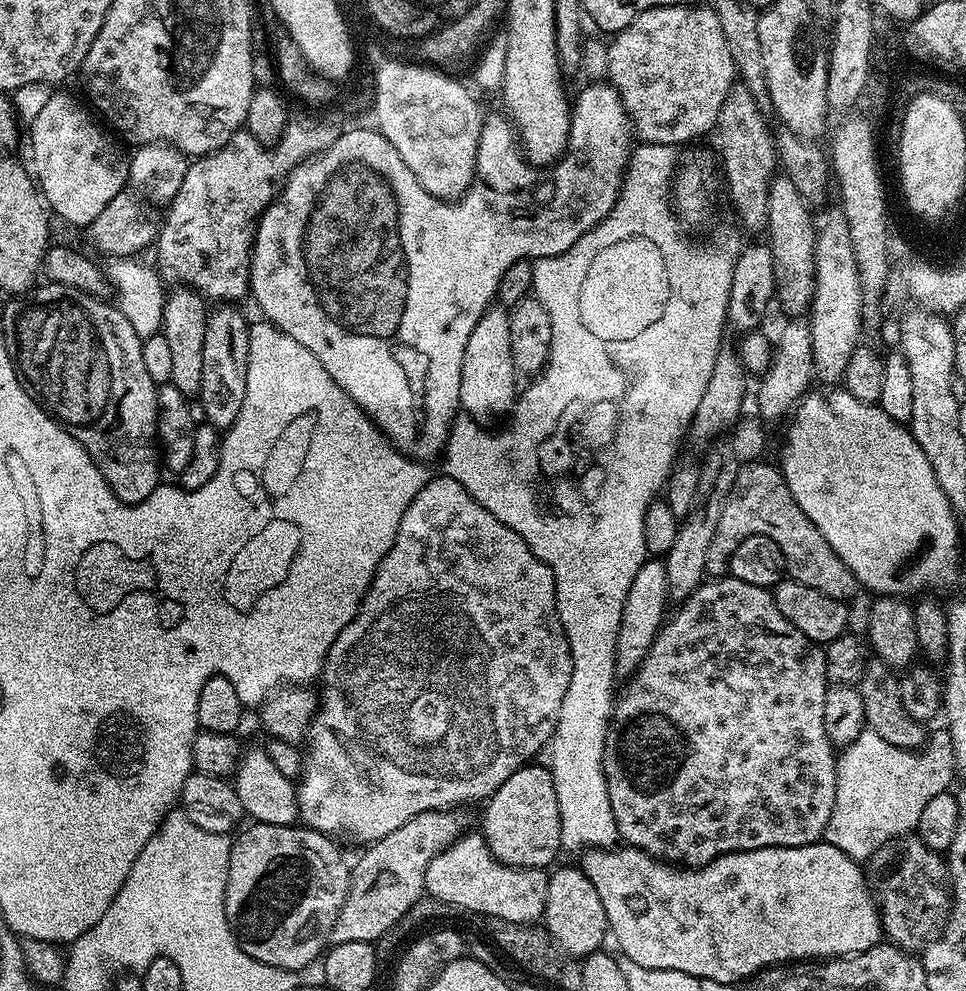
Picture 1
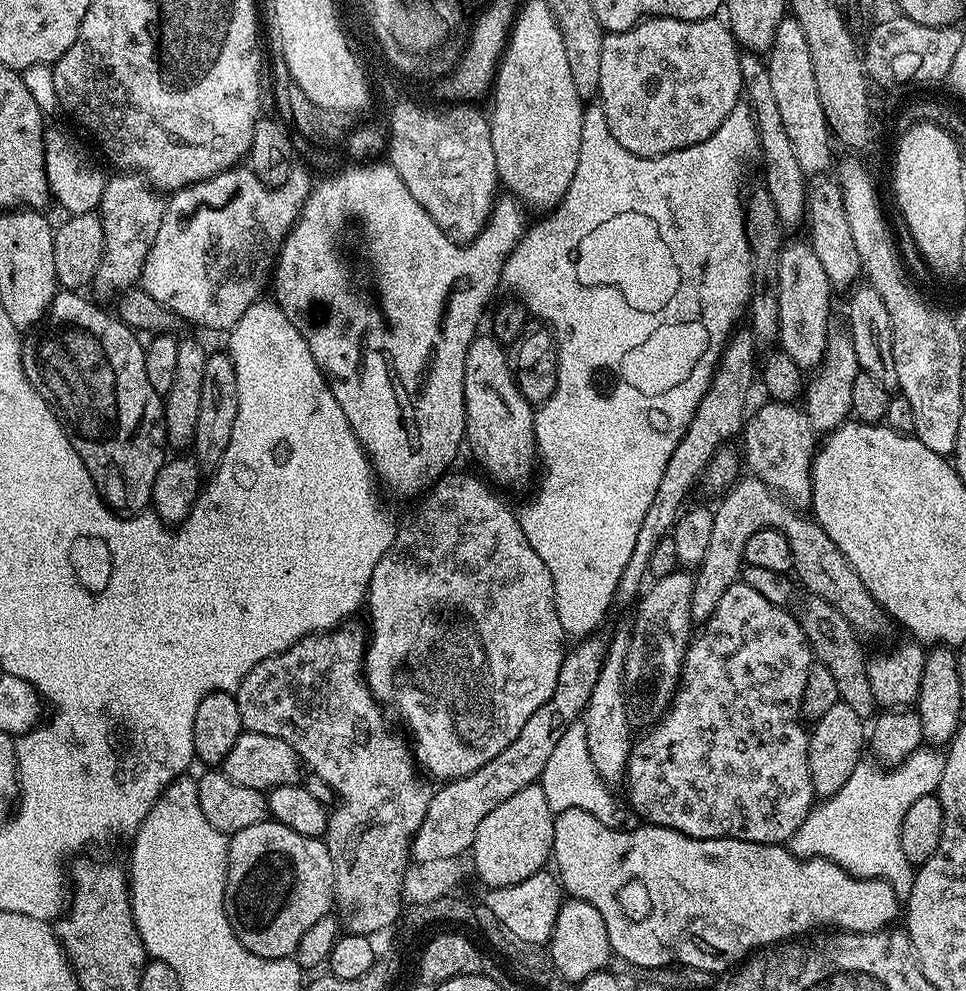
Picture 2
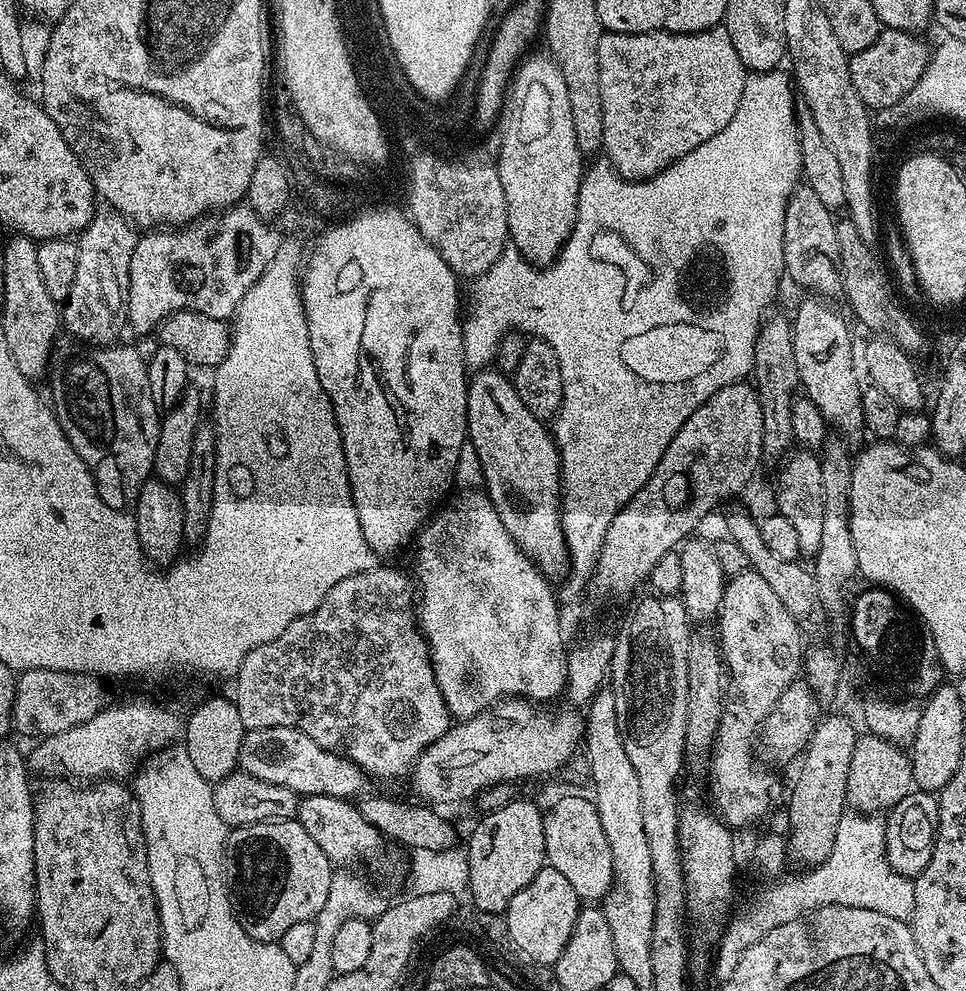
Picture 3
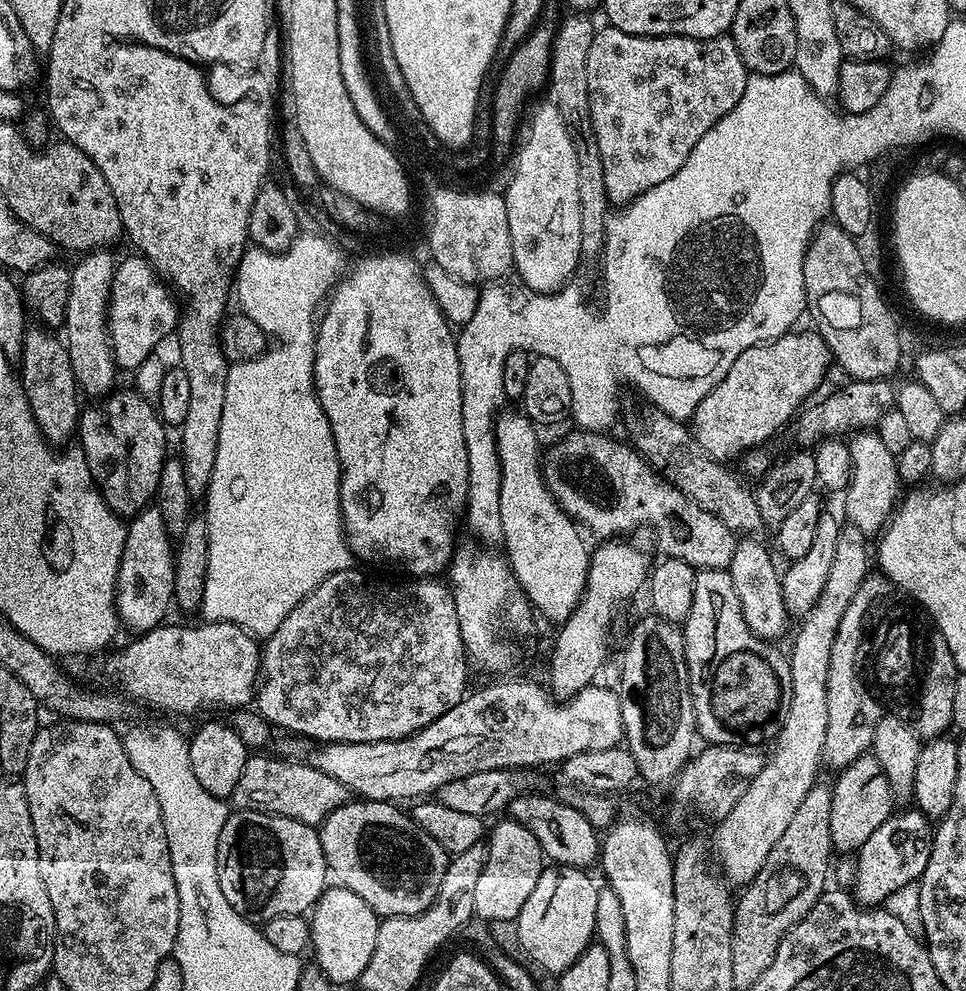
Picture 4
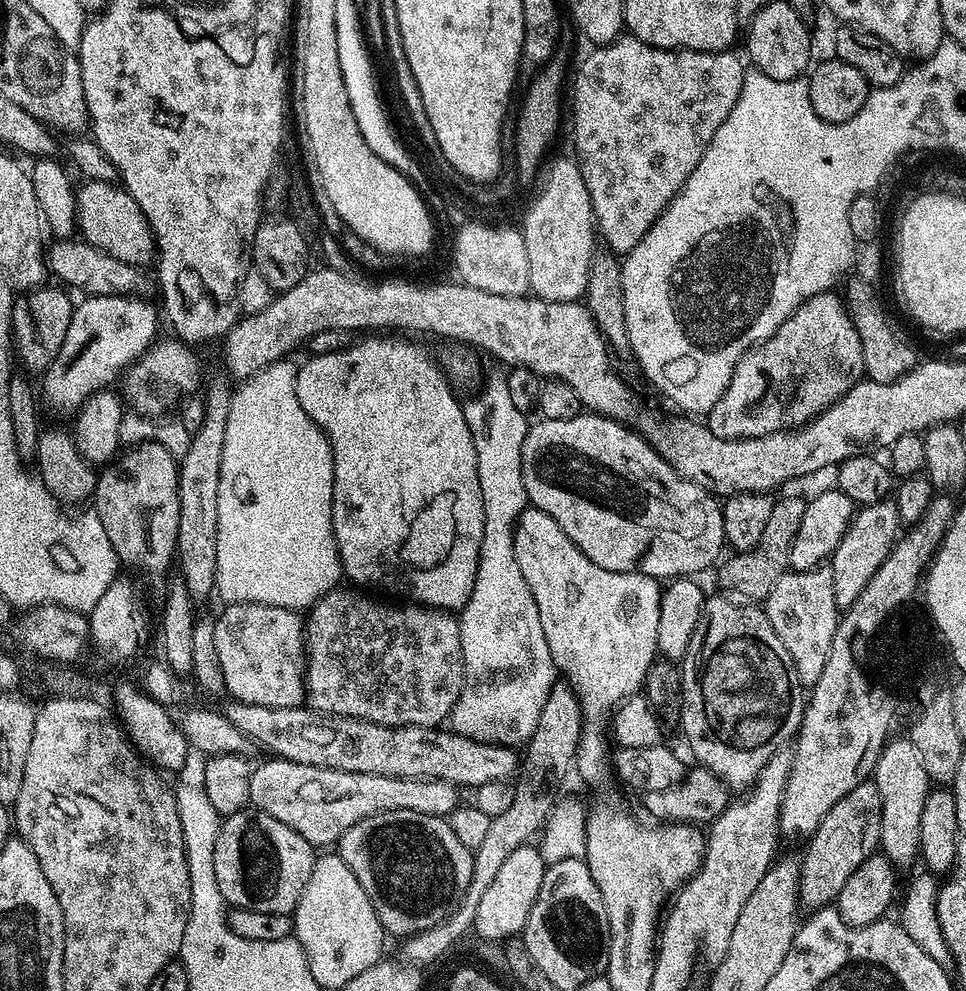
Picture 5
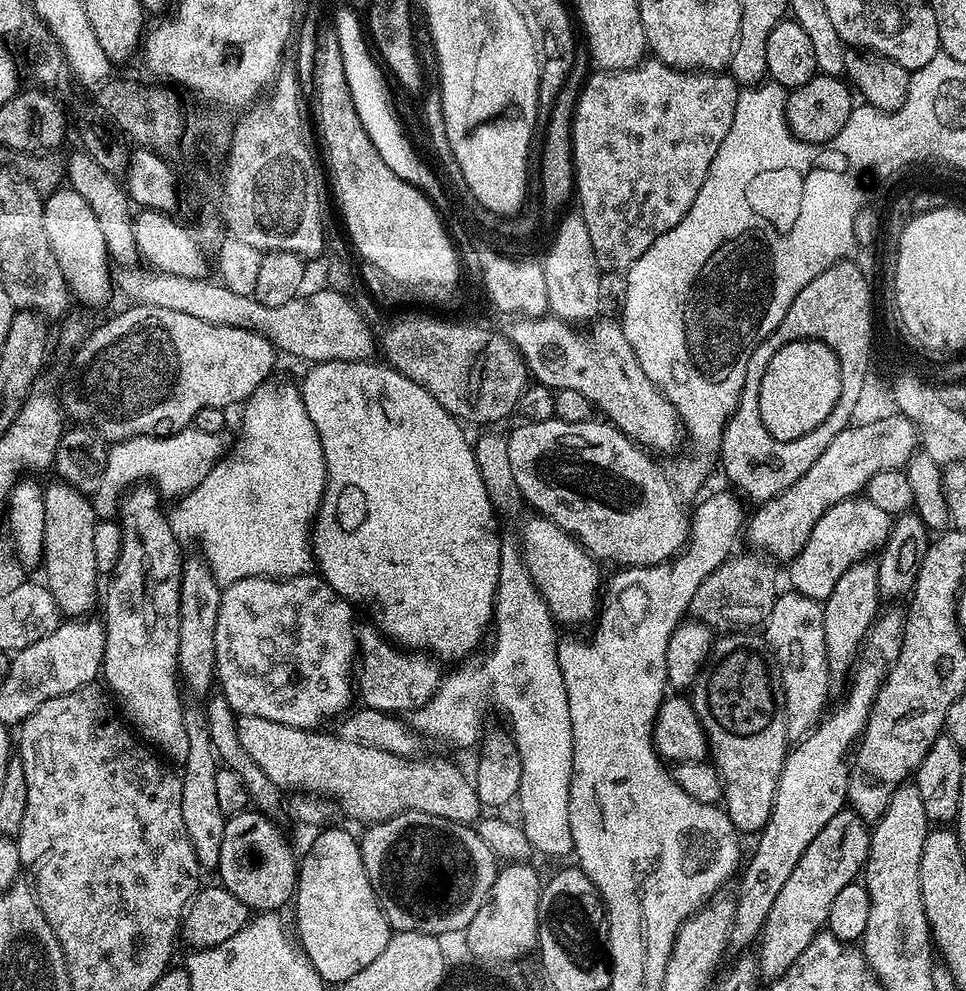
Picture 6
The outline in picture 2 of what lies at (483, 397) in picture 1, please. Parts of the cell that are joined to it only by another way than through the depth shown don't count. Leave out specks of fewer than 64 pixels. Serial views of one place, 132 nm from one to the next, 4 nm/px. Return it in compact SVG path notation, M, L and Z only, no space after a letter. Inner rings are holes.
M490 334L477 335L475 340L470 342L470 346L466 350L466 366L464 367L464 434L466 437L467 447L472 447L472 452L476 455L476 460L497 480L500 484L524 484L532 476L532 467L537 467L538 453L536 451L536 418L534 415L533 405L528 403L526 398L522 398L522 394L518 390L518 386L512 377L510 367L510 356L506 351L505 345L499 344Z

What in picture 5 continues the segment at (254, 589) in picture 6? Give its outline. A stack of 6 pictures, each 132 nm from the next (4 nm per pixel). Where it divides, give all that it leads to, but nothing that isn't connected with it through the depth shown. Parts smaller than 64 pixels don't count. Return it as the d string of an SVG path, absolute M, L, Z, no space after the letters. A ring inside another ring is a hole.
M228 604L221 616L215 617L216 629L214 642L218 646L218 662L222 664L222 678L226 680L227 695L232 700L241 700L247 704L268 704L272 708L294 708L303 705L306 700L304 691L304 665L306 663L306 620L295 608L279 608L265 604Z

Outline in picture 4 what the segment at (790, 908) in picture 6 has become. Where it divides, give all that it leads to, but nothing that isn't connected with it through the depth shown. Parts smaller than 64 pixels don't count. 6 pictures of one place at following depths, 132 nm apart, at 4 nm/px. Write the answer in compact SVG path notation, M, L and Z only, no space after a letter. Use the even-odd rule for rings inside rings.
M865 754L854 763L839 769L836 784L831 785L832 801L830 802L830 838L833 849L837 853L855 853L893 815L894 797L890 790L890 782L877 762L875 756Z

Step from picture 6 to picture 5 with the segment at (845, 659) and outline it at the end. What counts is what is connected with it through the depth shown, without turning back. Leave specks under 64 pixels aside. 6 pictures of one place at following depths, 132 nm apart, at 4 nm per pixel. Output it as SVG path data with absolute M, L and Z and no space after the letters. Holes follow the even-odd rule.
M895 499L875 500L873 504L855 509L842 542L838 542L838 546L832 551L830 557L837 608L848 609L858 598L858 594L866 590L866 582L874 578L874 570L878 570L878 566L886 562L890 550L896 545L900 527L902 528L902 521L896 509Z

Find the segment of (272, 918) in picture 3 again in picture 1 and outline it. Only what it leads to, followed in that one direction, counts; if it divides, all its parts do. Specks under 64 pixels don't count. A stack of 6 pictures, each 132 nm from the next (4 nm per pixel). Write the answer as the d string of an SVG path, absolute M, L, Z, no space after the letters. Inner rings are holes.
M253 823L251 827L246 829L240 837L235 837L232 840L228 881L224 891L224 905L226 906L228 925L232 927L238 946L242 946L242 950L246 954L250 954L250 958L254 958L266 966L278 966L297 974L303 973L303 968L308 968L315 960L317 963L321 959L322 953L329 943L329 932L332 928L332 923L336 919L337 914L339 914L339 910L343 906L343 900L347 896L350 875L349 865L344 865L344 860L340 857L339 850L336 849L337 841L323 832L316 832L313 828L297 826L296 824L274 826L273 824L258 823Z

